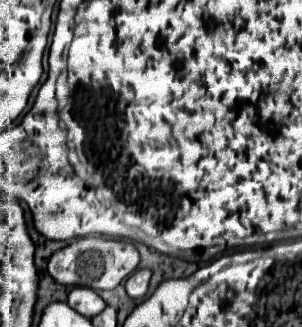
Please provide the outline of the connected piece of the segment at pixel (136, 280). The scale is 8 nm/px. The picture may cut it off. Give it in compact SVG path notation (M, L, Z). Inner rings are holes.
M137 270L129 276L125 288L127 288L127 294L135 300L143 298L149 290L149 280L151 280L151 270Z

